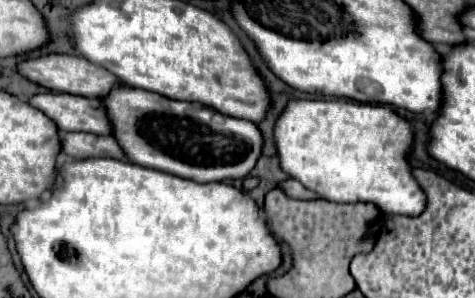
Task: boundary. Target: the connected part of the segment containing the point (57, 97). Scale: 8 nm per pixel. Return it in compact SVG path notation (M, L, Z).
M62 92L34 94L30 106L44 112L60 132L92 132L110 134L104 106L98 98L84 98Z

